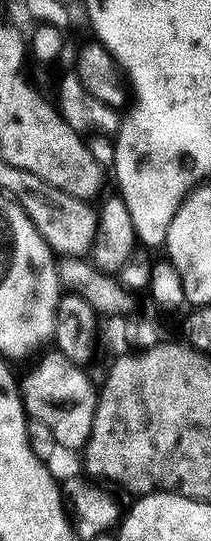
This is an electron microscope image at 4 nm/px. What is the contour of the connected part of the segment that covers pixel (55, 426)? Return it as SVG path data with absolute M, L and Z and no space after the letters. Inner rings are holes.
M52 351L52 353L45 354L19 381L19 394L23 396L23 410L27 412L28 418L45 423L45 427L49 427L49 431L53 431L53 439L57 439L57 443L64 450L82 450L93 427L97 389L96 386L95 389L91 386L90 379L83 372L84 370L80 366L73 364L63 353Z

